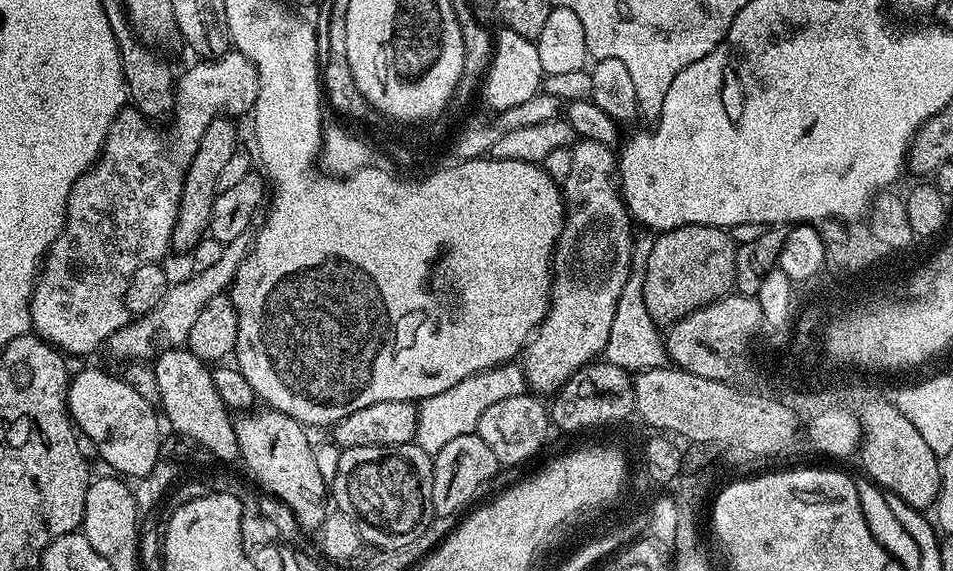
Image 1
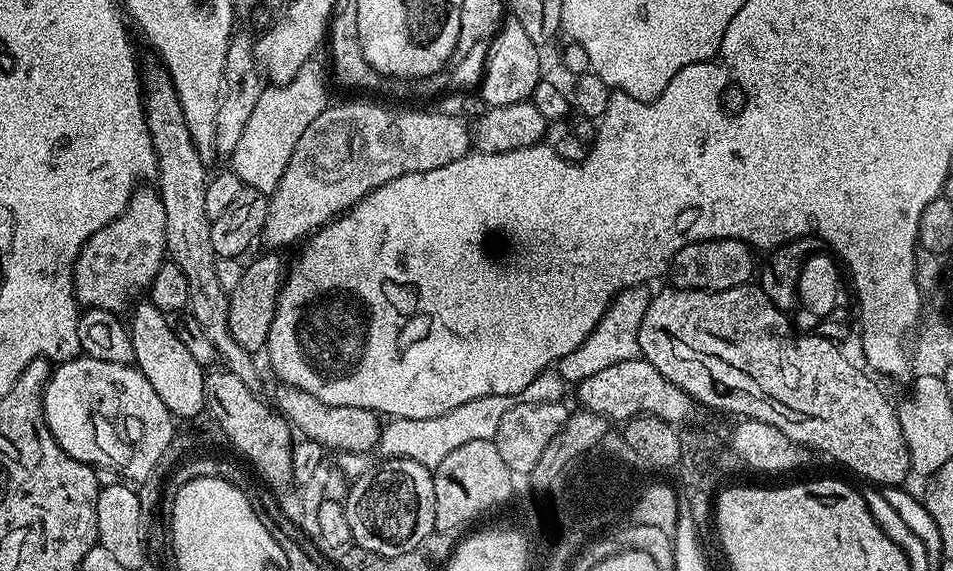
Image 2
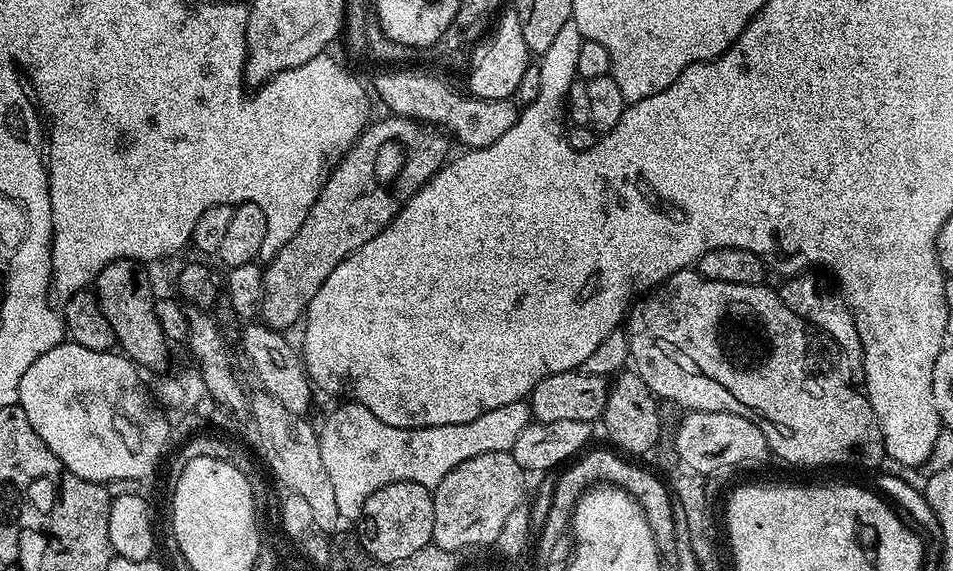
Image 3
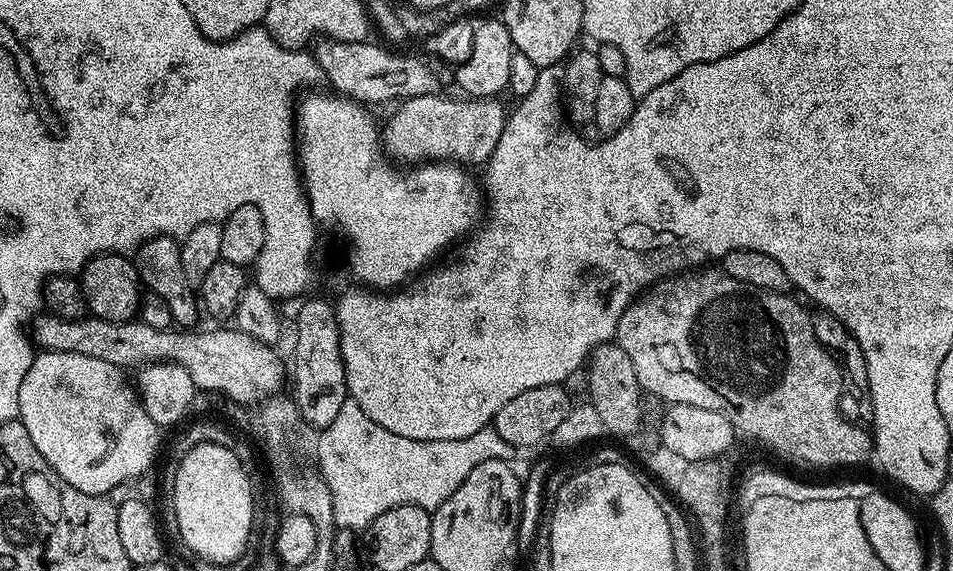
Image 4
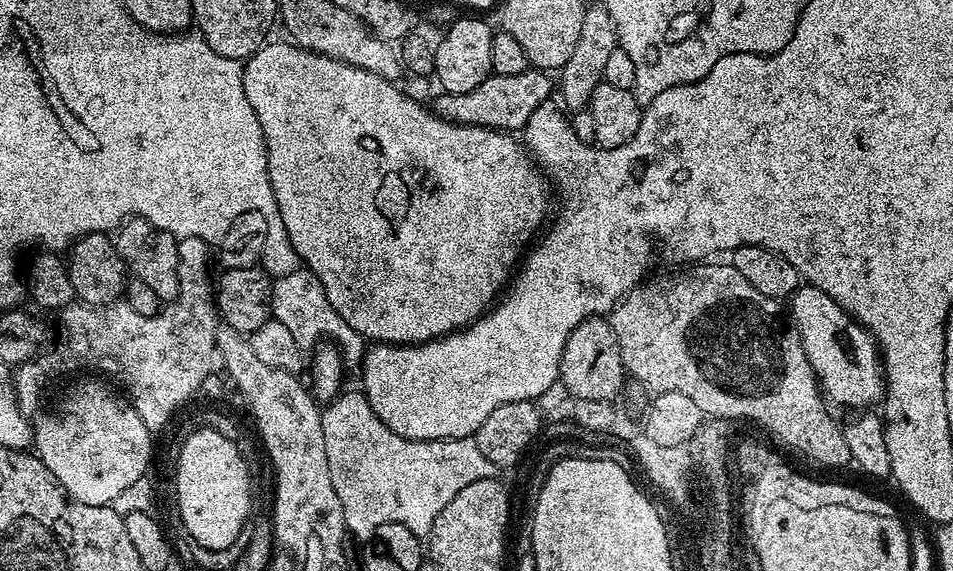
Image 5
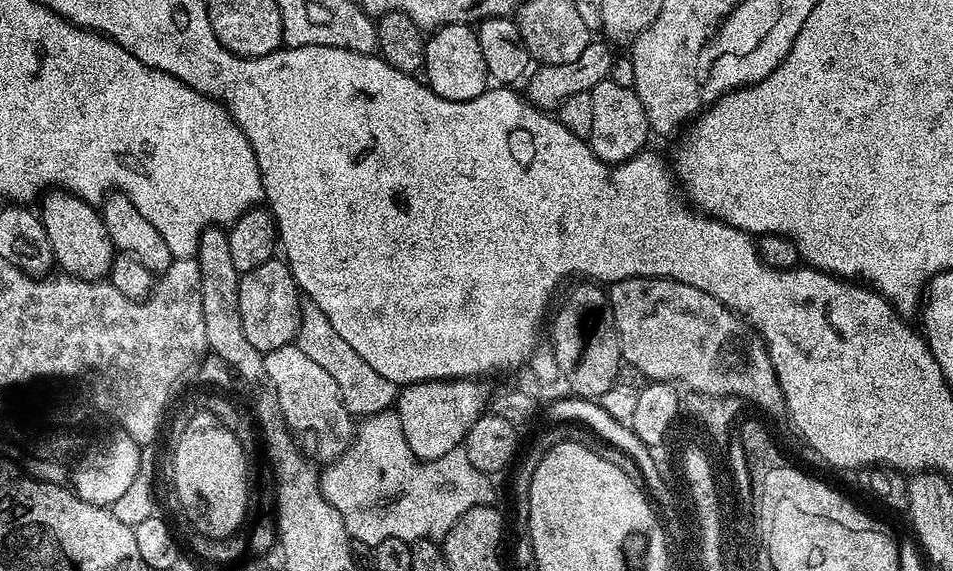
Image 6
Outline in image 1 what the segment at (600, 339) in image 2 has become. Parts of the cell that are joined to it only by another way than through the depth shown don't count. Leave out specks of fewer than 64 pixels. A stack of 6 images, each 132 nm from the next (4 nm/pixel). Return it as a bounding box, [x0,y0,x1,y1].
[604,245,667,372]

